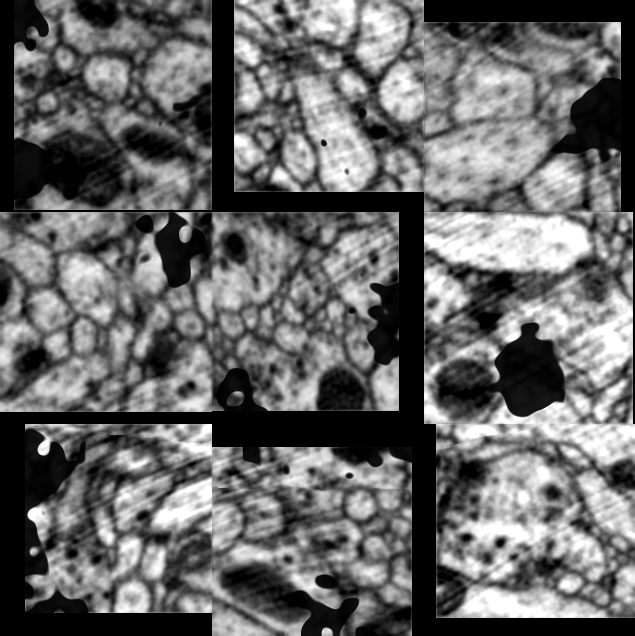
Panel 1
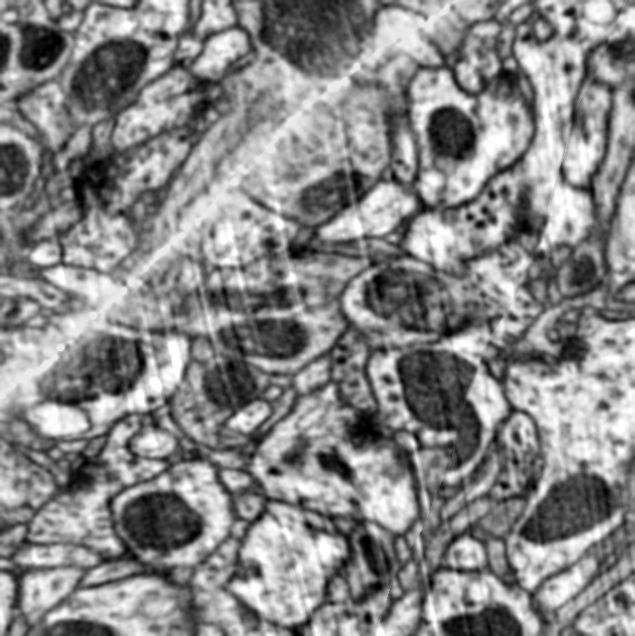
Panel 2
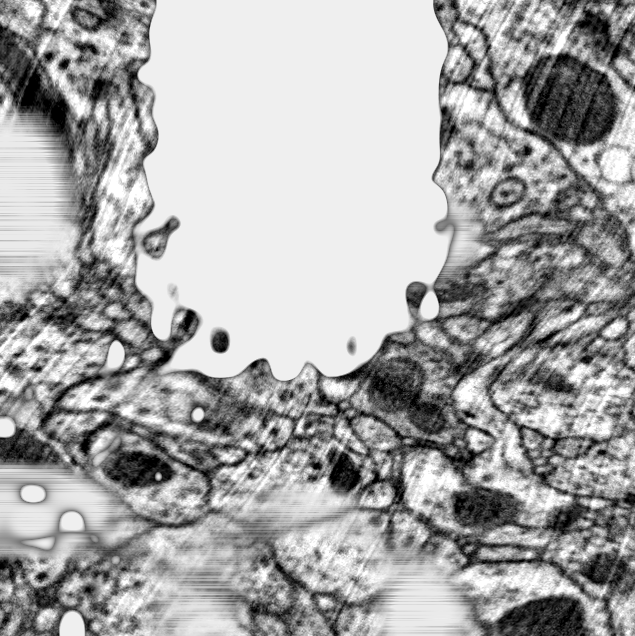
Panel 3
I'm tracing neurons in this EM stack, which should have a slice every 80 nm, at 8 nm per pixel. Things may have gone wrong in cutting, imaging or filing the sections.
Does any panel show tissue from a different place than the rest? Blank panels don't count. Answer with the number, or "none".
1

